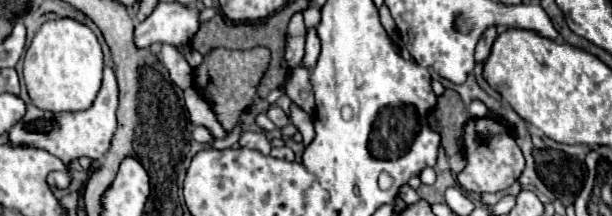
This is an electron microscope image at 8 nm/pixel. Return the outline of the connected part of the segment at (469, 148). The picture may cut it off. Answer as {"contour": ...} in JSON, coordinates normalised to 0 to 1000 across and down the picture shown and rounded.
{"contour":[[[807,542],[765,551],[755,606],[755,699],[761,718],[761,773],[745,810],[748,856],[771,894],[814,894],[824,866],[846,838],[856,782],[856,718],[830,606],[830,588]]]}

